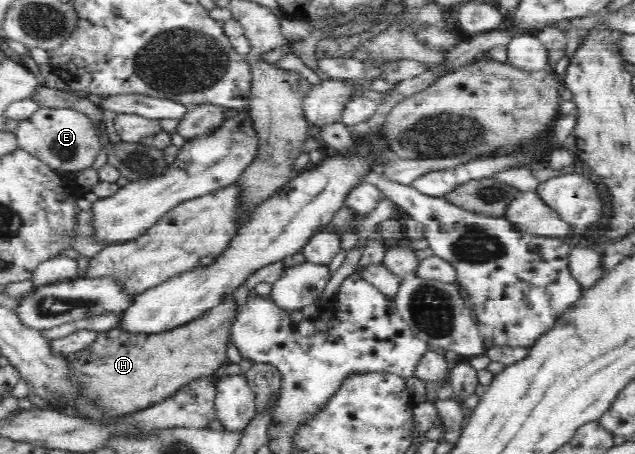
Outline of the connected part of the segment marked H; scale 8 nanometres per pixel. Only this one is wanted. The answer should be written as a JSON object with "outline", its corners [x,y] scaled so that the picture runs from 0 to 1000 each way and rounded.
{"outline":[[[364,645],[324,692],[255,738],[198,738],[186,722],[154,733],[139,767],[107,784],[109,802],[121,837],[132,839],[173,905],[208,910],[241,896],[306,841],[332,837],[350,802],[361,802],[367,714],[380,674]]]}

